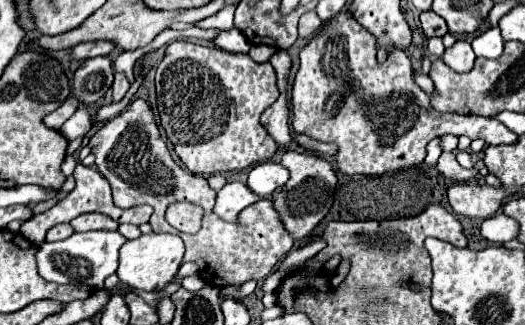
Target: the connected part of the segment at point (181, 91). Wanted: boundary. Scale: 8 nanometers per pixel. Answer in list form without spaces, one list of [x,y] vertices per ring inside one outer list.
[[[172,41],[156,69],[156,93],[162,127],[188,171],[196,175],[238,171],[252,163],[268,161],[276,153],[276,141],[260,125],[262,111],[278,99],[276,75],[270,63],[260,65],[244,53],[226,53],[190,41]]]

